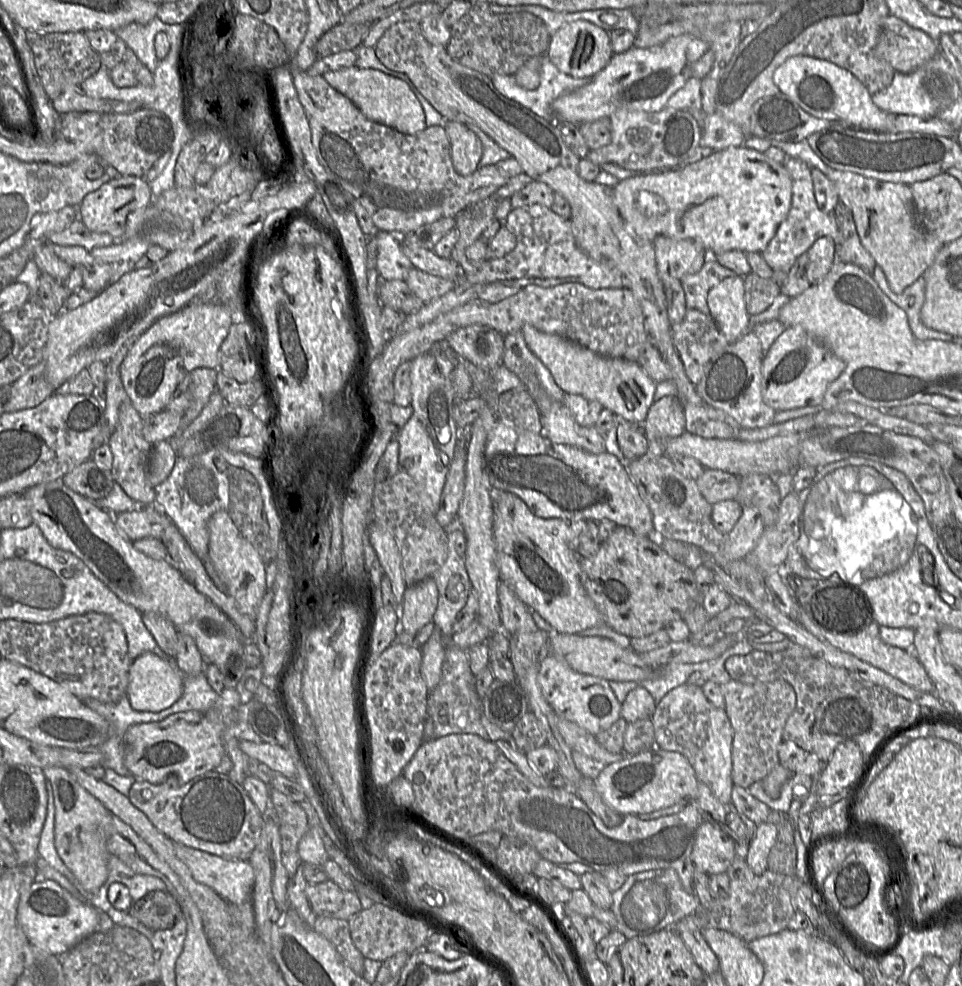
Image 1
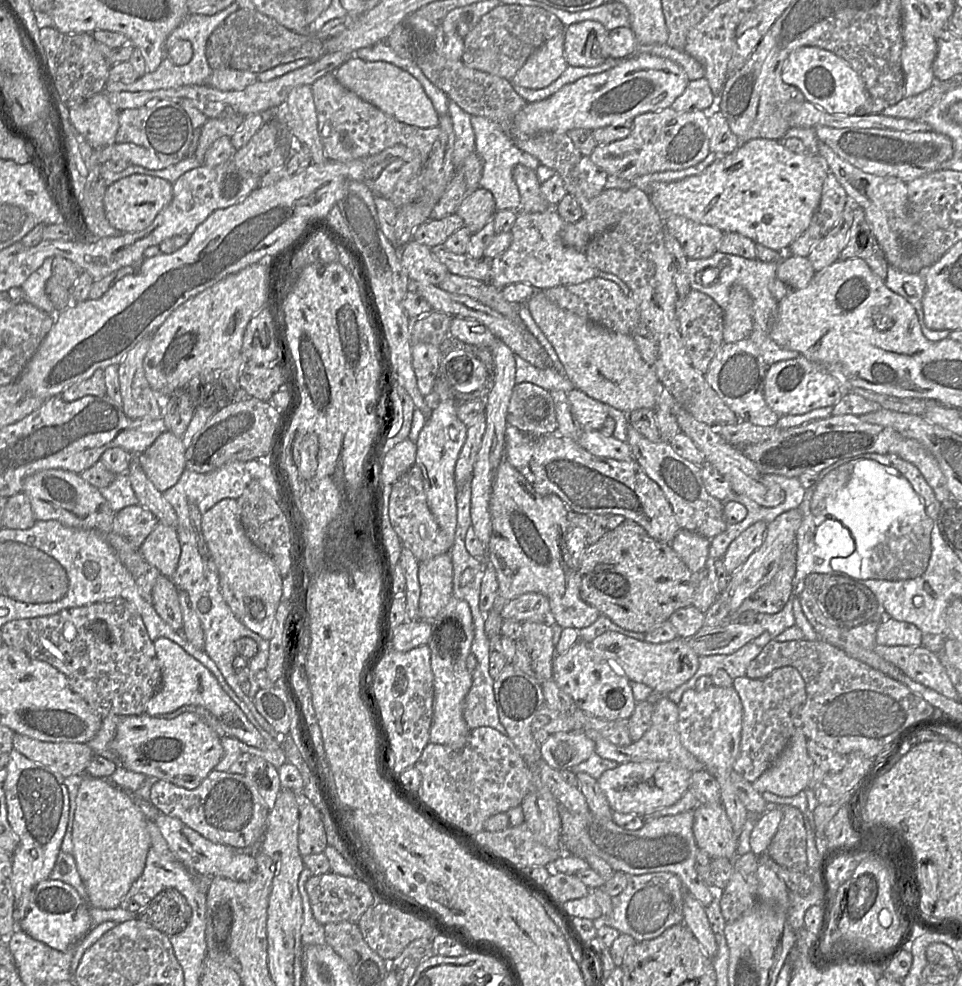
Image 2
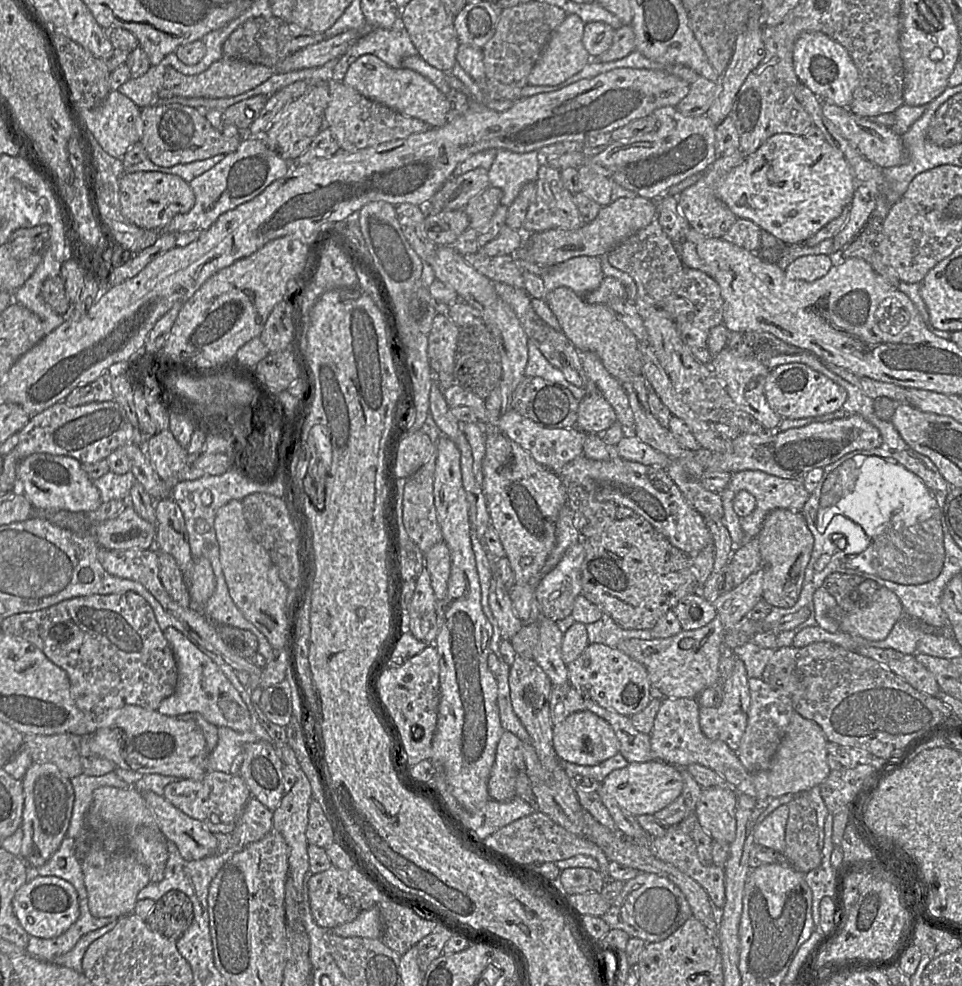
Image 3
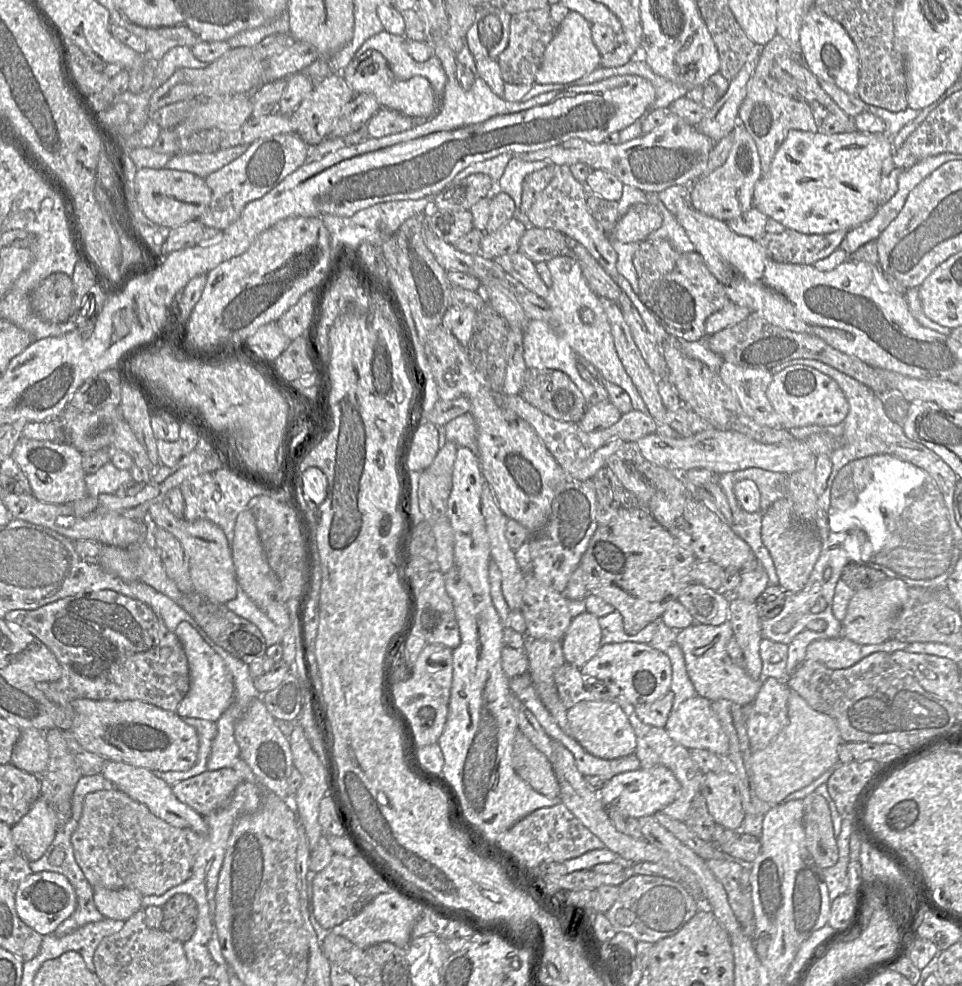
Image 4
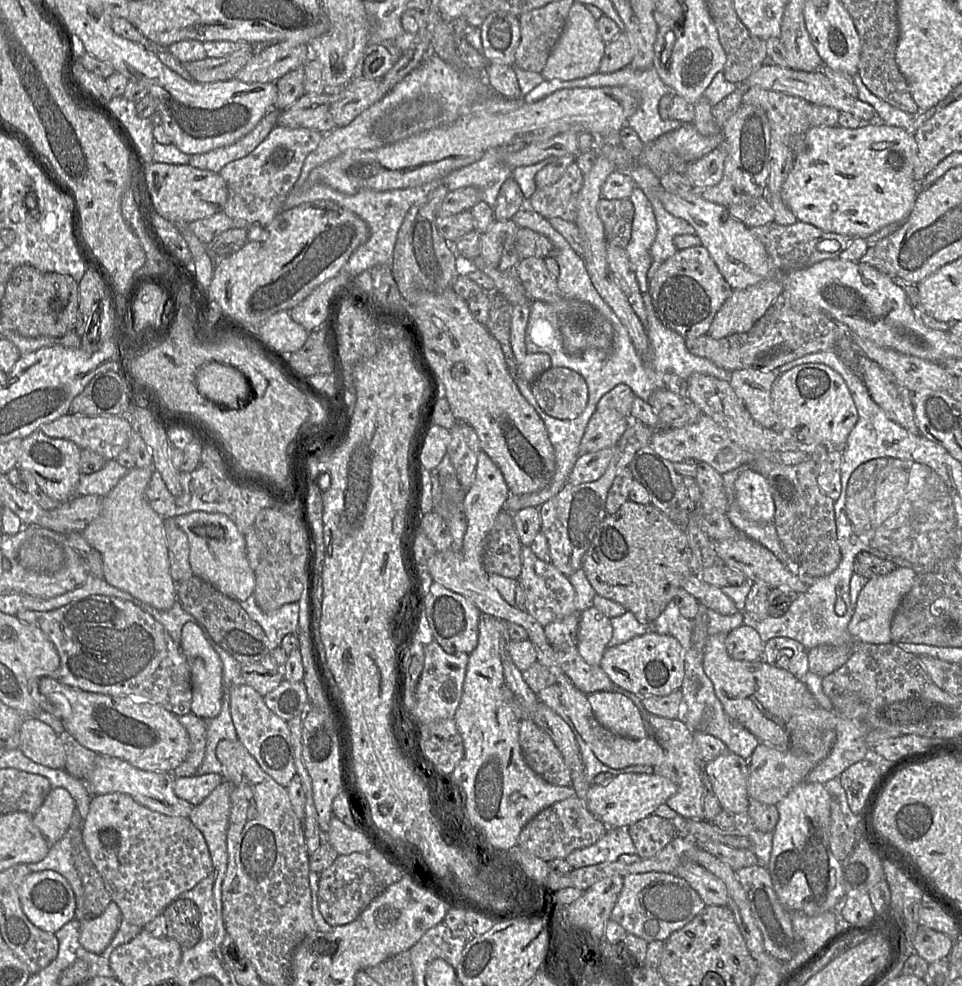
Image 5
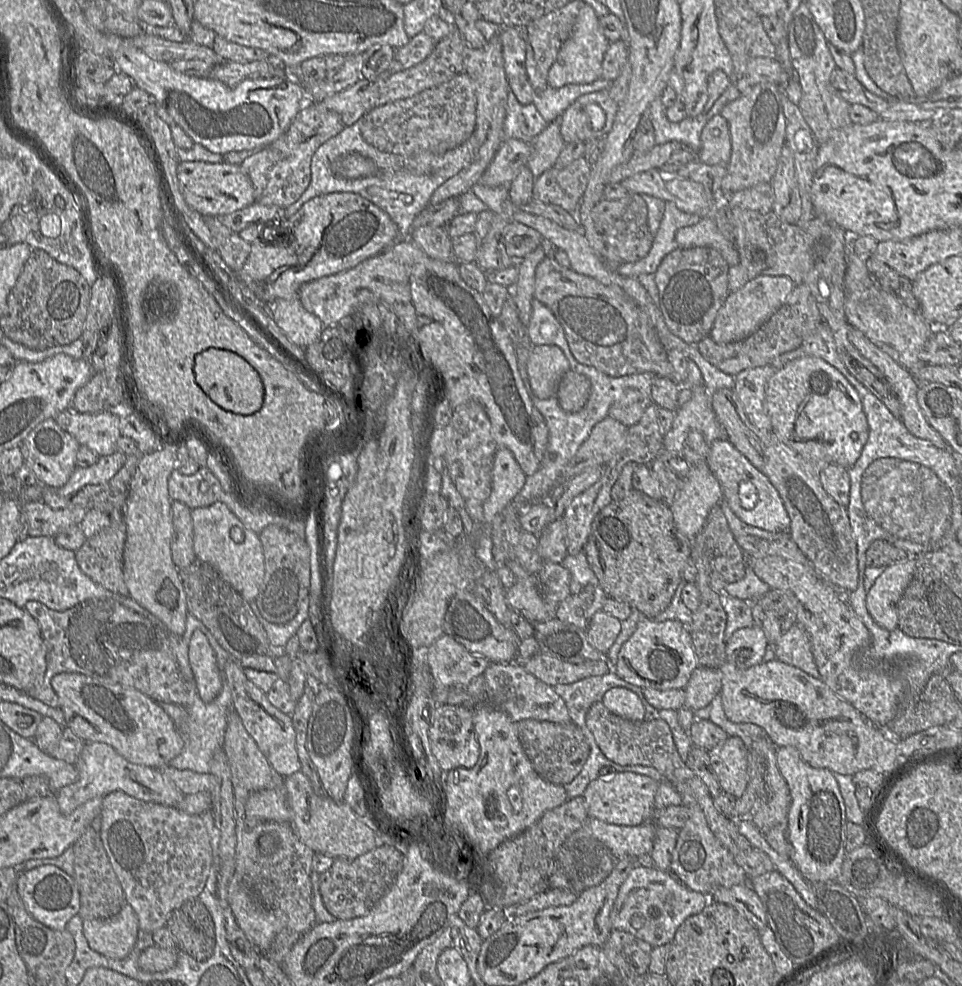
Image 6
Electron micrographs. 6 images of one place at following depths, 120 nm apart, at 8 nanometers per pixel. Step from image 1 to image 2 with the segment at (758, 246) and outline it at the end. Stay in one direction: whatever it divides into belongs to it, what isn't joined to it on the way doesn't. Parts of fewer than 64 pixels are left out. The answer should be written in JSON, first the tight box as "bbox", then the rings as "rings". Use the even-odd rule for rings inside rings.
{"bbox":[649,139,830,251],"rings":[[[754,139],[741,145],[732,153],[727,154],[709,165],[703,172],[670,183],[660,183],[649,193],[650,201],[658,213],[664,218],[673,215],[683,216],[696,223],[709,225],[718,228],[724,233],[736,232],[750,238],[756,244],[763,245],[775,251],[784,251],[796,240],[810,225],[816,212],[818,211],[822,187],[825,178],[830,174],[826,160],[819,154],[803,153],[797,154],[788,150],[781,141],[771,139]]]}

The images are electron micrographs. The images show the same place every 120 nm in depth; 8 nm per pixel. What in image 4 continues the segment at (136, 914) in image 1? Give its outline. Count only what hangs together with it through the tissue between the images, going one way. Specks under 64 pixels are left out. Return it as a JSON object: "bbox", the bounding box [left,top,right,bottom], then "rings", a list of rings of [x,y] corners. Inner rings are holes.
{"bbox":[161,894,198,944],"rings":[[[175,894],[162,907],[161,930],[184,944],[195,933],[198,907],[188,894]]]}

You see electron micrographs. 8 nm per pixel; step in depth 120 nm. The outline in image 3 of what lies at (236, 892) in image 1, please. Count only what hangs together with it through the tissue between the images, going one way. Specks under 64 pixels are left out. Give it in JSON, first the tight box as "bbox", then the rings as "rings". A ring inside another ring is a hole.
{"bbox":[142,791,218,861],"rings":[[[148,791],[142,794],[145,803],[152,812],[157,825],[168,842],[173,843],[186,861],[195,861],[213,854],[218,846],[218,838],[206,826],[182,812],[171,804],[163,795]]]}

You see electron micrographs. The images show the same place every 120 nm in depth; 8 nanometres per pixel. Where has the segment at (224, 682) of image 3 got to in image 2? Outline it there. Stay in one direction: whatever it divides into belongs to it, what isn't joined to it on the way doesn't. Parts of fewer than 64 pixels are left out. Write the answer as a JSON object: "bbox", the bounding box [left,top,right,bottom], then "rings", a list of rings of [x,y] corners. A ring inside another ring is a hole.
{"bbox":[144,638,280,750],"rings":[[[158,638],[154,645],[161,668],[162,680],[158,691],[147,702],[144,713],[150,716],[158,716],[174,712],[185,705],[201,706],[223,724],[223,728],[228,735],[237,738],[243,743],[261,750],[280,747],[280,739],[263,739],[239,705],[223,690],[217,678],[200,661],[168,638]]]}

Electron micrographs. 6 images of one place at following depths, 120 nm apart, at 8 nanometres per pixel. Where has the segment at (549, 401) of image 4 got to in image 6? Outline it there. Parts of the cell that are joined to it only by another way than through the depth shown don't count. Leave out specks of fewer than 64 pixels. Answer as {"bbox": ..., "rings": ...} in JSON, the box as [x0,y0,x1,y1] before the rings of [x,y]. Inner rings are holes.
{"bbox":[555,369,590,413],"rings":[[[570,369],[561,378],[555,396],[564,411],[575,413],[585,406],[590,391],[589,379],[585,375]]]}

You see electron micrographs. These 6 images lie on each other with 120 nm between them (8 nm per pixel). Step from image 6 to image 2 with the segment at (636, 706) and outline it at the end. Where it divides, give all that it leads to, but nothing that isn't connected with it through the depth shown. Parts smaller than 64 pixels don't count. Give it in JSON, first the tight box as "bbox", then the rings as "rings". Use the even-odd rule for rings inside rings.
{"bbox":[540,731,595,770],"rings":[[[583,731],[551,734],[540,746],[541,760],[553,770],[569,770],[595,752],[595,742]]]}

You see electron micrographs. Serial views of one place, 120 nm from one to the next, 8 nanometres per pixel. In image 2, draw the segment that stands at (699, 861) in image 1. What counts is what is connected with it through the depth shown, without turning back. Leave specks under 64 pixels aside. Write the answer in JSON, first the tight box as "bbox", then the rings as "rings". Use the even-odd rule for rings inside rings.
{"bbox":[692,802,735,859],"rings":[[[721,802],[698,804],[692,831],[697,848],[711,859],[731,859],[734,855],[735,834]]]}

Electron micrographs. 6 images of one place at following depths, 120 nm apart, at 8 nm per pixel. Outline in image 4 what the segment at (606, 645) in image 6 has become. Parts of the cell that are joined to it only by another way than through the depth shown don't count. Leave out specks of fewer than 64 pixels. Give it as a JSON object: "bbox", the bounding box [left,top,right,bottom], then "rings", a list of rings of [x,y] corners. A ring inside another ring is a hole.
{"bbox":[562,611,602,668],"rings":[[[586,611],[579,614],[562,639],[565,663],[581,668],[596,655],[602,646],[601,639],[599,618]]]}

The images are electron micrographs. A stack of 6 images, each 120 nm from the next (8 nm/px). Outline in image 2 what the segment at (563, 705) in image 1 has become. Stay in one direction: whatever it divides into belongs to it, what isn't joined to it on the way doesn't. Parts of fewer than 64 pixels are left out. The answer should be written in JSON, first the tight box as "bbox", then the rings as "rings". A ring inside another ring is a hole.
{"bbox":[552,641,636,720],"rings":[[[579,641],[567,652],[555,655],[552,679],[584,712],[605,720],[629,719],[636,707],[631,681],[613,662],[597,654],[589,643]]]}

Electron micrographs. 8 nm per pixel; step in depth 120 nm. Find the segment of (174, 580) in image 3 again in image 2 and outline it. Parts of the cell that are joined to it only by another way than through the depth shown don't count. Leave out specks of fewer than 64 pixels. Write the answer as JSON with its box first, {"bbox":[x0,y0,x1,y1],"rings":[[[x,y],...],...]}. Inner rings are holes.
{"bbox":[152,574,183,632],"rings":[[[159,574],[152,592],[152,604],[173,630],[182,632],[183,614],[179,593],[171,578]]]}

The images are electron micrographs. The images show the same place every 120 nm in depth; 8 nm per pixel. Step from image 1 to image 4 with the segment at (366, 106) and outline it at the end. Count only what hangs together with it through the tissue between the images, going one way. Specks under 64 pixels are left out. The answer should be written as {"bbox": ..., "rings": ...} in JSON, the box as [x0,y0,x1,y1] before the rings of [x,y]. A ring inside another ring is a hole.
{"bbox":[342,50,440,120],"rings":[[[368,50],[355,57],[342,73],[356,94],[373,95],[381,108],[389,108],[412,119],[427,120],[435,115],[440,107],[440,98],[426,78],[422,76],[414,76],[407,80],[395,78],[385,57],[376,50]]]}

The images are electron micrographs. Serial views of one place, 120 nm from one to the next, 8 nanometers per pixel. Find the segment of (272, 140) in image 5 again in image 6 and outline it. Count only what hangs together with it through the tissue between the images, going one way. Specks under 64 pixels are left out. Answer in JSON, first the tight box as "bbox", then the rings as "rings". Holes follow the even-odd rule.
{"bbox":[240,101,345,209],"rings":[[[306,101],[283,135],[240,164],[242,172],[253,185],[255,202],[283,209],[296,202],[309,186],[313,154],[319,146],[345,127],[337,112],[319,103]]]}

